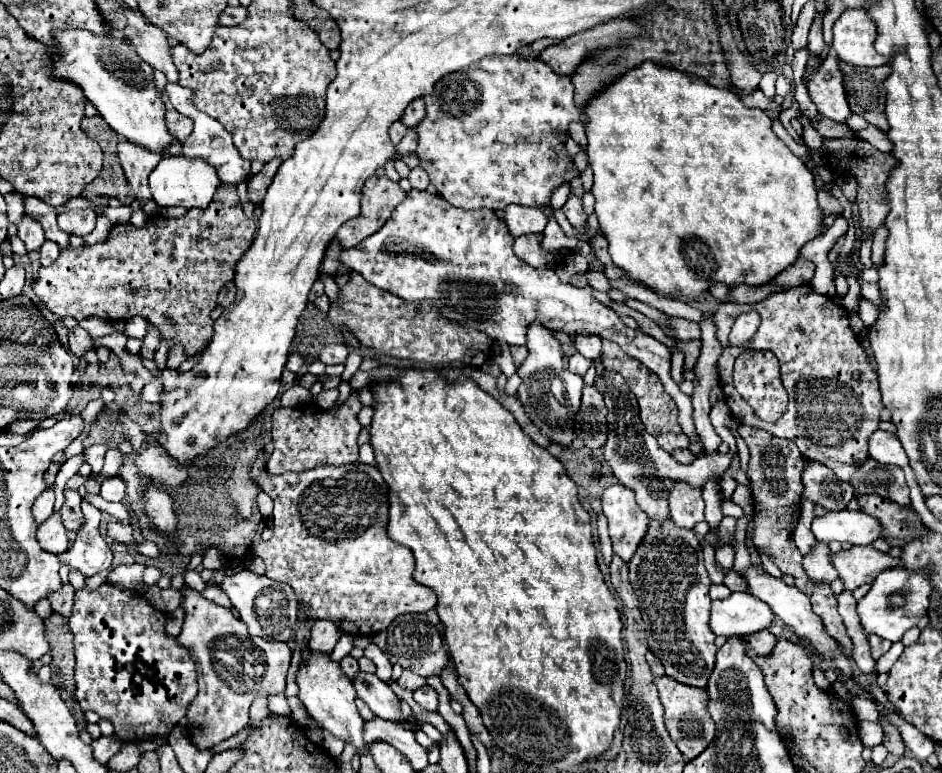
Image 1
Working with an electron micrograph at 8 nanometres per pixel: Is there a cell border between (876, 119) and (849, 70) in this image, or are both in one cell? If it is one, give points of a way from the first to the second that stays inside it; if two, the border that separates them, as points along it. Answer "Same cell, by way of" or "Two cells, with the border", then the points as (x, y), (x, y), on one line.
Same cell, by way of (876, 115)

